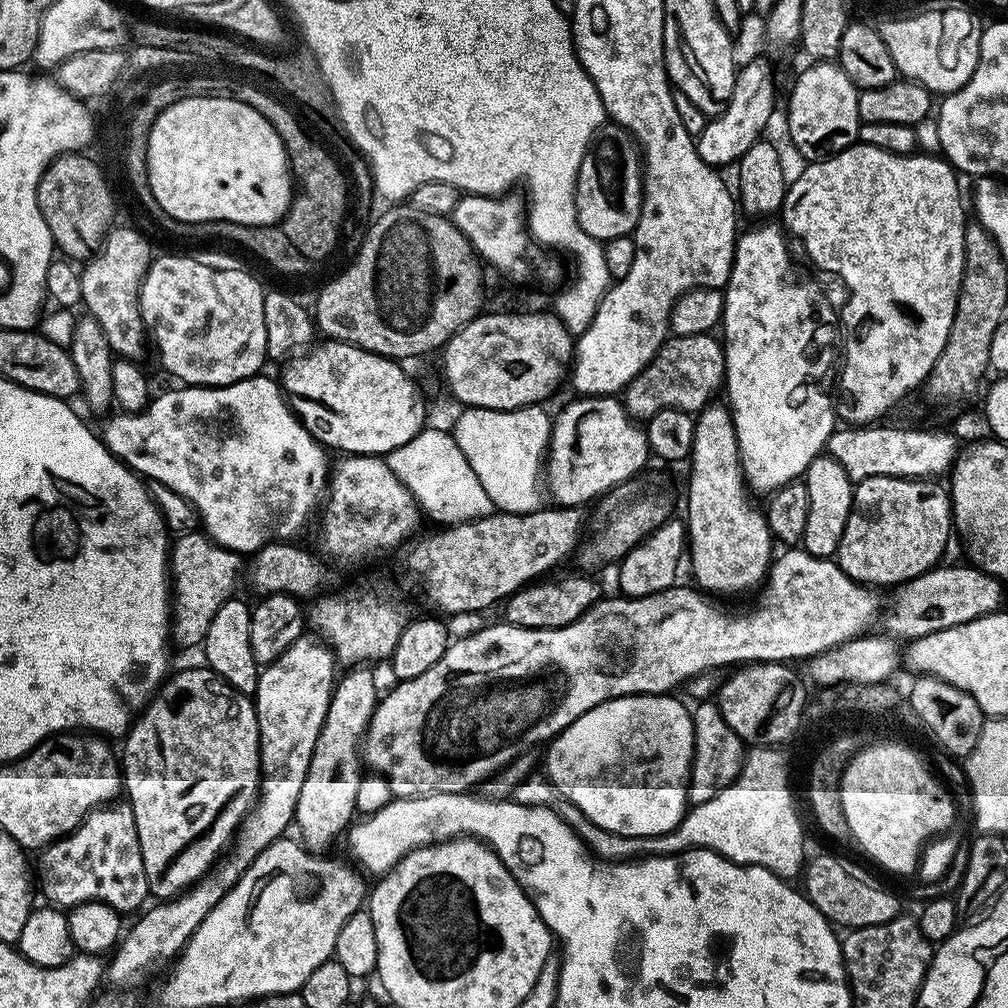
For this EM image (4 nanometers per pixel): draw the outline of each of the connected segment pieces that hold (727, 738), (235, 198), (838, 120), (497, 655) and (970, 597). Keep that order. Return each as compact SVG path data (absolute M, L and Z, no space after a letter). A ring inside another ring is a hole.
M712 702L697 703L691 709L692 729L694 730L694 746L692 747L692 771L688 778L688 804L695 806L704 804L714 794L718 794L726 786L730 786L740 776L740 770L746 759L744 741L726 726L719 707Z
M187 96L157 114L148 135L148 184L165 217L194 225L211 220L279 225L294 195L288 155L274 126L258 110L225 96Z
M818 60L809 65L809 68L801 70L800 77L793 82L792 93L788 96L788 136L792 139L793 146L805 156L805 161L811 162L830 158L857 143L862 121L858 114L860 92L855 82L847 76L846 70L831 60Z
M792 546L784 553L777 555L773 559L771 569L766 577L766 583L759 593L760 605L753 612L740 612L735 616L732 612L727 612L724 608L719 608L715 604L715 599L709 598L703 591L695 587L680 588L673 586L662 590L653 596L634 596L631 598L619 598L620 600L600 600L593 608L588 608L584 613L565 622L561 628L519 628L517 624L499 622L492 624L489 628L480 628L473 636L464 636L461 640L453 639L449 643L448 649L422 674L418 674L415 680L401 680L395 686L396 689L386 695L376 705L375 719L384 720L387 716L408 716L405 720L400 720L397 724L392 724L388 728L388 733L384 736L384 748L388 751L388 756L396 760L396 765L392 768L392 776L387 777L387 782L392 788L393 797L407 798L410 796L432 796L441 788L444 792L452 792L456 784L460 790L472 790L475 784L483 785L489 778L495 777L513 759L522 755L524 752L535 749L535 744L543 745L551 741L553 736L558 735L563 728L570 726L586 710L598 706L607 700L613 700L619 696L642 696L645 694L668 694L679 686L687 685L688 681L698 675L711 673L714 668L724 668L727 664L731 666L744 666L749 662L796 662L792 660L807 661L813 656L818 656L827 648L836 648L839 644L846 644L849 640L854 640L858 636L865 635L868 628L881 615L880 600L875 596L871 587L860 584L856 580L851 580L845 572L840 569L835 559L824 559L822 557L811 556L805 550Z
M944 562L899 585L895 589L896 605L888 617L883 617L885 626L889 628L887 631L893 637L908 636L909 641L914 641L919 636L934 634L938 630L950 630L950 626L962 626L997 611L1001 607L1001 581L981 568L964 564Z

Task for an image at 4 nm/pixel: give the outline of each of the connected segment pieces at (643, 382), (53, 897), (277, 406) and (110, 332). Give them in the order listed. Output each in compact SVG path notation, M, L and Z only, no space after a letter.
M703 332L689 336L672 336L657 347L654 358L628 383L622 393L622 403L628 415L647 422L663 408L677 408L698 414L707 408L724 382L724 346L715 335Z
M116 802L89 812L73 832L49 844L39 856L40 861L34 864L34 876L39 891L40 888L44 891L48 899L45 901L53 908L67 910L93 900L109 904L114 911L127 914L135 913L135 908L144 899L149 899L138 826L134 826L132 805L127 802Z
M257 374L249 380L239 380L223 386L176 386L180 388L172 388L169 392L162 393L161 396L153 395L148 401L148 407L143 408L140 412L117 411L116 416L109 415L107 417L109 420L104 424L104 432L102 431L104 445L112 451L116 459L128 465L133 472L141 477L162 482L162 486L182 494L182 498L189 500L192 507L196 509L197 517L202 521L202 528L208 539L241 554L255 554L265 548L267 544L295 541L296 535L307 526L308 519L315 512L317 515L318 509L325 499L330 479L329 453L324 445L319 444L308 433L308 429L305 428L299 416L292 411L281 385L277 381L275 384L270 377L264 375Z
M116 226L104 237L99 252L83 265L80 274L82 304L88 307L87 315L102 326L113 353L125 360L143 361L146 333L140 313L140 287L153 259L154 251L138 229Z

